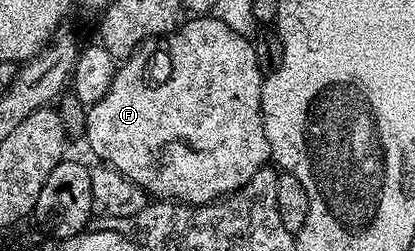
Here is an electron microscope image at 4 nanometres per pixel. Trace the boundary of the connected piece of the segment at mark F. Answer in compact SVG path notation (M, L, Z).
M187 18L178 30L169 36L168 43L170 43L170 76L163 83L149 87L146 84L146 71L142 68L141 54L131 55L119 66L118 72L112 77L112 85L108 88L108 93L104 93L104 97L100 97L100 101L96 101L96 105L92 105L87 110L84 140L86 139L91 153L98 158L98 161L119 171L125 179L130 179L142 188L147 196L153 197L155 200L173 201L178 205L215 203L217 199L224 199L233 191L239 191L241 187L248 185L248 181L252 181L252 177L256 177L259 169L271 162L268 133L264 133L262 124L262 81L264 76L257 65L253 42L249 38L241 36L240 33L233 32L224 21L216 18Z

